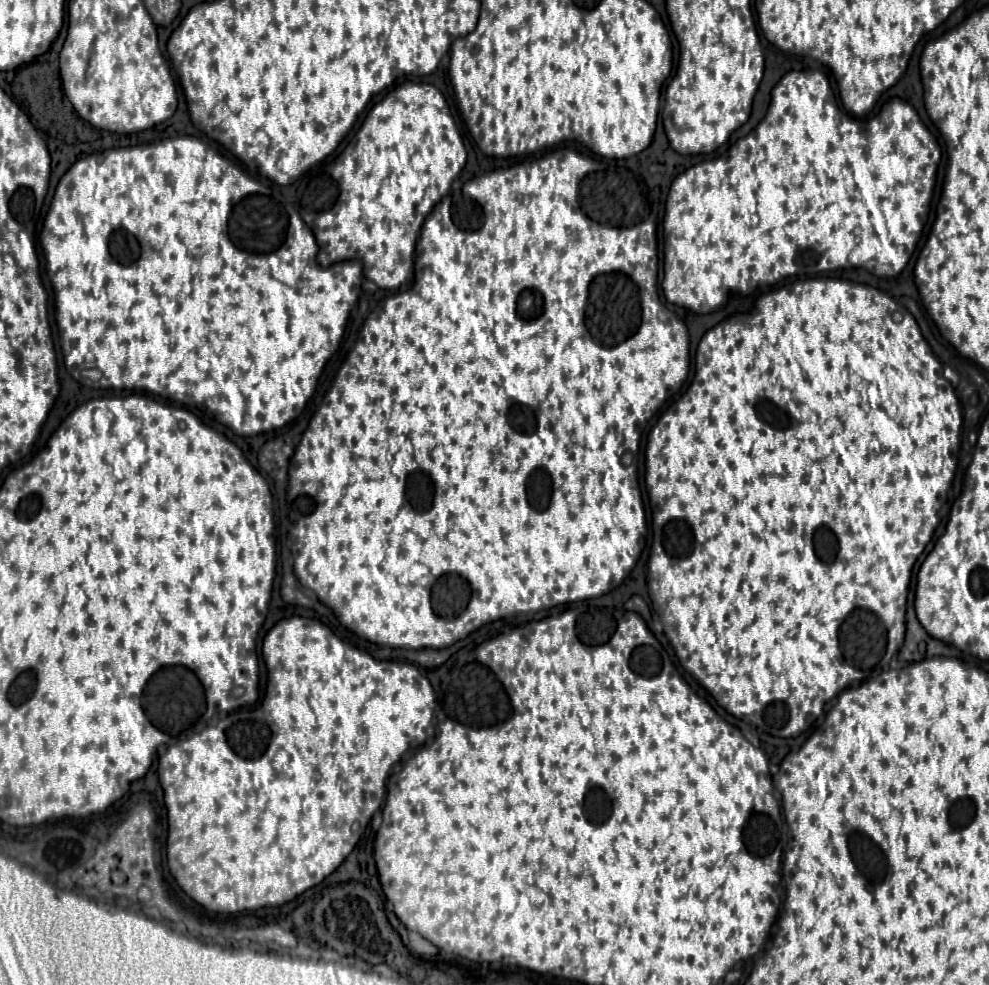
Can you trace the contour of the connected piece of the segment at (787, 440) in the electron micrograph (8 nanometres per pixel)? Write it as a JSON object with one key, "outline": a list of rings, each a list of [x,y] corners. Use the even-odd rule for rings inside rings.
{"outline":[[[795,279],[763,293],[755,301],[753,311],[729,317],[707,331],[697,347],[695,377],[687,393],[659,417],[651,433],[647,423],[631,465],[637,469],[637,483],[655,487],[651,497],[653,545],[647,571],[649,597],[681,667],[737,719],[773,737],[797,737],[807,731],[811,721],[825,713],[825,703],[835,699],[843,689],[867,683],[885,673],[889,661],[901,649],[911,569],[939,525],[939,511],[947,503],[959,457],[961,407],[955,389],[941,373],[943,367],[923,339],[917,321],[889,295],[845,279]],[[867,615],[879,621],[859,621]]]}

